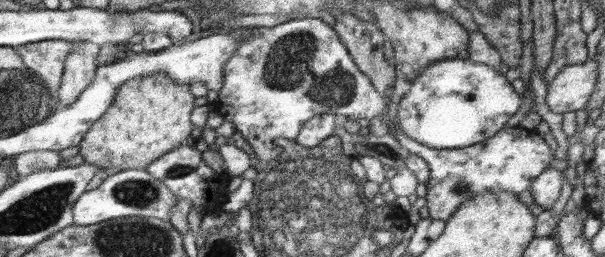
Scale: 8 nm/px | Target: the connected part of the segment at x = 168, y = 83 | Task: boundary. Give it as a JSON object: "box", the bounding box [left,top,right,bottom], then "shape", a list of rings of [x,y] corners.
{"box":[78,71,197,175],"shape":[[[163,71],[125,82],[120,89],[117,89],[117,95],[113,98],[108,113],[105,113],[100,121],[95,122],[92,129],[84,135],[78,153],[87,164],[101,166],[101,170],[108,175],[128,169],[147,169],[151,162],[155,162],[163,154],[193,139],[193,127],[197,127],[197,123],[193,123],[193,111],[197,111],[197,95],[191,94],[189,86],[190,84],[177,84],[167,72]]]}

